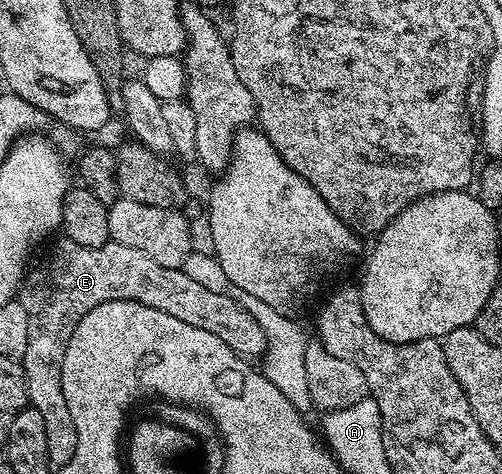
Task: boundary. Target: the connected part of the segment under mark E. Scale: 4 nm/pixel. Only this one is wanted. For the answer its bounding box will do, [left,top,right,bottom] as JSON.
[17,238,267,437]

